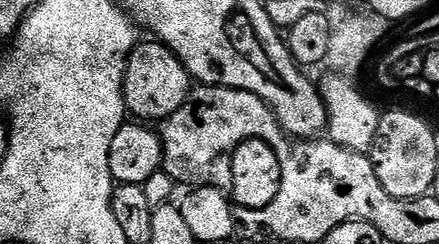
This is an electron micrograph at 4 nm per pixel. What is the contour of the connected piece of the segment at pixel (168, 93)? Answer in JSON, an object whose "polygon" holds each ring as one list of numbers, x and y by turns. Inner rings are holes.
{"polygon":[[137,43,128,55,128,65,124,71,124,107,132,112,140,122,163,122,174,115,188,100,188,93,194,87,194,81,188,75,186,66,168,49,165,44]]}

